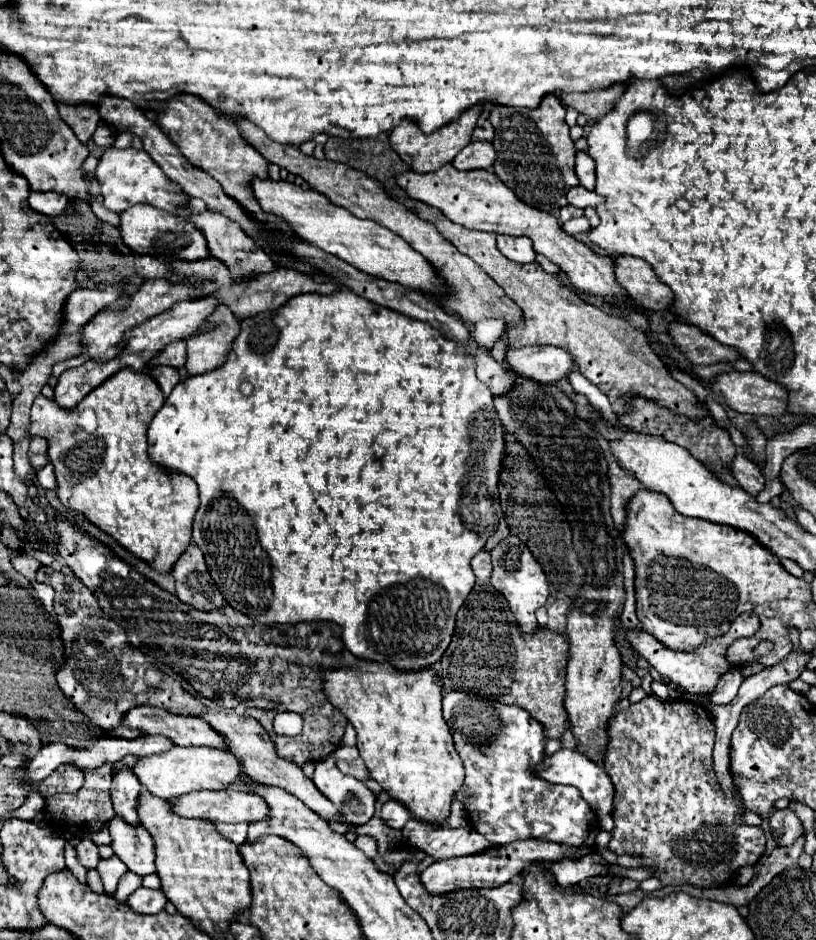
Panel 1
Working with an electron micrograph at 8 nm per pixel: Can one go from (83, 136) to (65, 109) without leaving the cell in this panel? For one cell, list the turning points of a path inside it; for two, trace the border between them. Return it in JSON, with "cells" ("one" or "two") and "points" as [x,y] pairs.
{"cells":"one","points":[[77,121]]}

